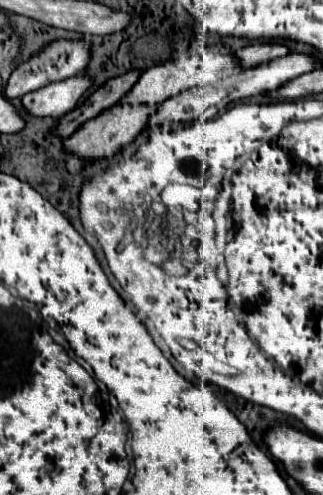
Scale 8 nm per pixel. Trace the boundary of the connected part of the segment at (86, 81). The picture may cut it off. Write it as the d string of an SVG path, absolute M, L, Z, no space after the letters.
M81 73L61 81L53 81L41 89L35 89L23 97L23 105L33 115L59 117L75 109L79 97L93 85L93 77Z

